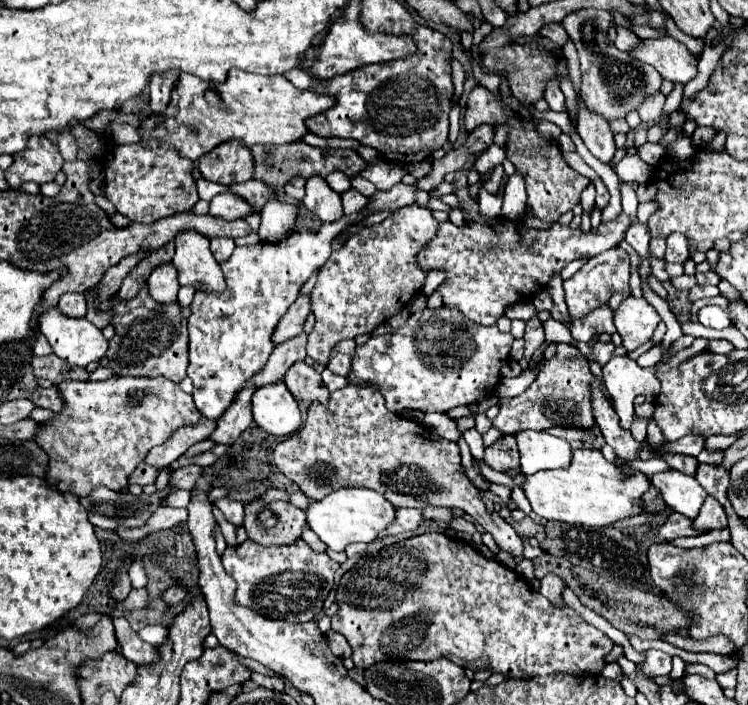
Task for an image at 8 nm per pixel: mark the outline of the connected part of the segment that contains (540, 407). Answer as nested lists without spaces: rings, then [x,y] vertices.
[[[558,342],[556,348],[558,348],[556,356],[544,360],[542,368],[536,374],[536,380],[520,396],[500,400],[500,412],[492,420],[492,424],[502,434],[516,434],[526,428],[546,430],[552,426],[566,426],[566,428],[590,430],[594,426],[596,420],[590,408],[592,372],[588,368],[588,362],[580,354],[580,350],[570,344]]]

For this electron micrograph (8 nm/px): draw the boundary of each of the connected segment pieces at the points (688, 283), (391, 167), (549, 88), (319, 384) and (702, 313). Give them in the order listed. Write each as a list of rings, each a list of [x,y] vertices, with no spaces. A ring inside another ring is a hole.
[[[678,276],[678,278],[670,278],[670,284],[676,288],[676,290],[690,290],[694,284],[696,284],[696,278],[694,276]]]
[[[378,160],[368,164],[366,172],[360,172],[360,176],[370,180],[378,190],[388,190],[398,184],[406,173],[405,165],[390,160]]]
[[[550,80],[550,84],[546,84],[544,100],[548,102],[550,110],[564,112],[564,94],[562,94],[562,90],[558,88],[558,82],[556,82],[556,80]]]
[[[306,362],[292,364],[284,376],[284,384],[296,396],[296,400],[322,402],[322,404],[328,402],[330,392],[324,386],[322,376],[312,366],[308,366]]]
[[[704,306],[704,308],[700,308],[698,310],[698,322],[708,326],[708,328],[714,328],[714,330],[722,330],[722,328],[730,326],[730,318],[720,306]]]

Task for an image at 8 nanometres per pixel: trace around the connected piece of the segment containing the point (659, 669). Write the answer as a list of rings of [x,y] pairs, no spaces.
[[[648,650],[648,658],[642,664],[642,670],[648,678],[666,676],[672,670],[672,656],[668,656],[660,650]]]

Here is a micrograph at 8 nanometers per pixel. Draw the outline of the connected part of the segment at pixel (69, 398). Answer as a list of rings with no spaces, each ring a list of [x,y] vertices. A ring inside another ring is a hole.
[[[114,376],[104,382],[60,382],[56,384],[58,394],[64,402],[64,412],[40,424],[36,434],[36,444],[50,456],[50,464],[46,468],[46,480],[50,486],[60,492],[70,492],[76,496],[88,496],[94,486],[106,486],[114,492],[128,484],[128,476],[132,470],[144,460],[150,448],[166,442],[174,430],[180,426],[192,426],[202,418],[190,394],[182,392],[182,388],[166,380],[158,378],[132,378],[132,376]]]

